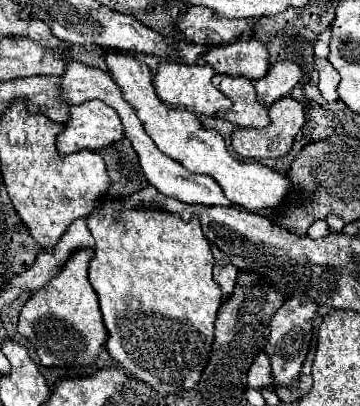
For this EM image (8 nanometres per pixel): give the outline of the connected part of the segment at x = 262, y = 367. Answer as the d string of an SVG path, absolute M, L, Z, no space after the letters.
M261 352L261 354L253 360L251 368L247 370L247 384L249 384L251 388L261 390L263 386L271 386L271 380L273 380L273 376L269 376L269 358Z

